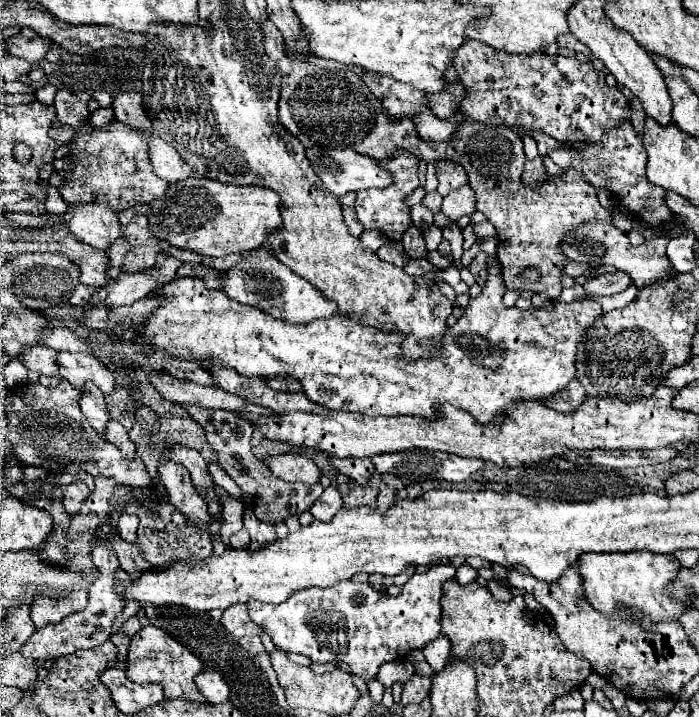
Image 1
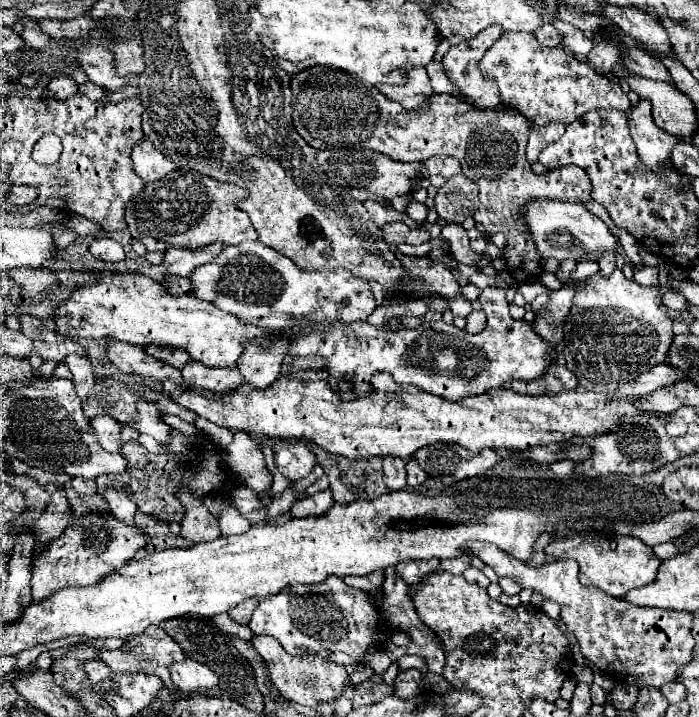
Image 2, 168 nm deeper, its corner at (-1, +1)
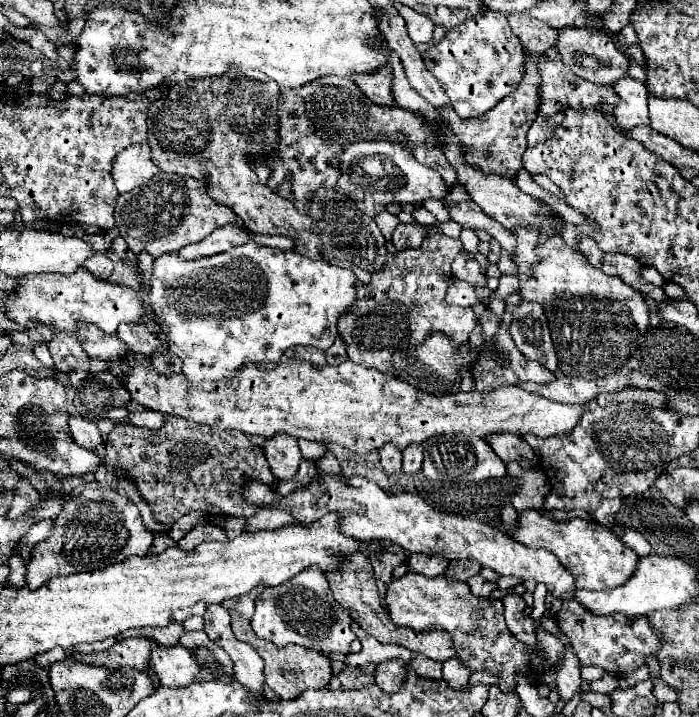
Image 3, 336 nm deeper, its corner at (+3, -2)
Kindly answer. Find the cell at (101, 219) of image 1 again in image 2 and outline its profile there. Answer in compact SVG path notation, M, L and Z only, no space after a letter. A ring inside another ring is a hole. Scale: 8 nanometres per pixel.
M108 238L94 240L88 250L96 260L102 260L102 262L112 262L114 264L114 262L122 262L126 258L122 246L114 240L108 240Z

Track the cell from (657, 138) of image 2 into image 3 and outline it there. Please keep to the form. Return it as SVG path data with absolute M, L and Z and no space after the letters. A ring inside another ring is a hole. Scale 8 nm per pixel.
M626 75L614 83L614 89L620 95L620 103L614 111L618 125L624 129L634 129L636 125L650 125L648 91L644 89L644 85Z

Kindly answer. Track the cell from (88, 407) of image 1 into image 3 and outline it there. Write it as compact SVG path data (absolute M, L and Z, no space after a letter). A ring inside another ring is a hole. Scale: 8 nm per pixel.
M52 331L54 333L54 341L50 341L48 349L54 357L54 365L56 369L60 369L62 373L72 375L70 383L76 385L78 381L74 379L76 373L88 373L88 355L80 349L80 343L76 341L76 335L64 335L60 331Z

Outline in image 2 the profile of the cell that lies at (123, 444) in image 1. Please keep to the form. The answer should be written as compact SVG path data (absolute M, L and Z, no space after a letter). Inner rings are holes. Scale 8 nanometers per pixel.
M96 416L90 420L90 426L100 442L100 446L106 450L106 452L118 452L120 446L122 446L122 440L120 440L120 426L114 418L108 418L108 416Z

